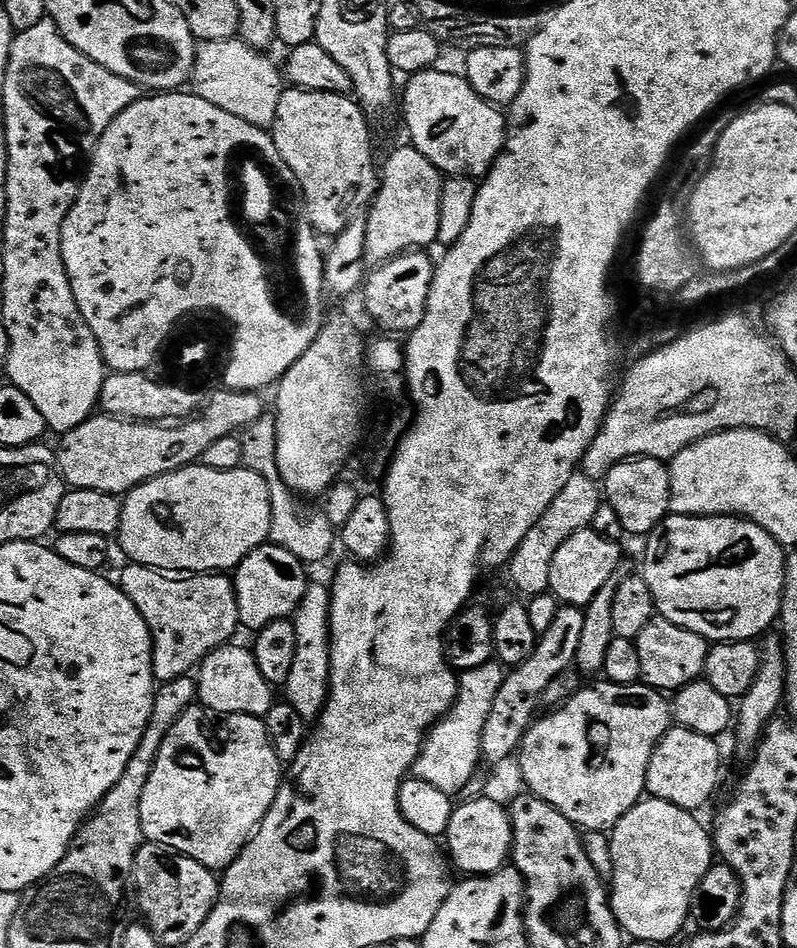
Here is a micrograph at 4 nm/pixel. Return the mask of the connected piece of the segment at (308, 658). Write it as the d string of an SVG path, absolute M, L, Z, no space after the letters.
M309 583L302 602L296 607L292 625L294 634L298 634L298 646L294 646L294 666L290 678L282 685L283 699L302 718L315 722L320 718L320 711L328 700L328 679L330 678L330 602L332 594L327 583Z

